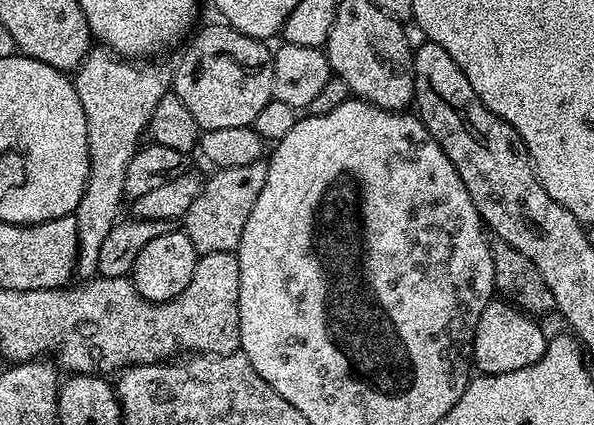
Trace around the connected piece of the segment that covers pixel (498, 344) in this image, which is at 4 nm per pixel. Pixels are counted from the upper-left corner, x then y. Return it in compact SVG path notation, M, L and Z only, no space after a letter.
M492 299L490 304L481 310L481 318L477 322L475 331L475 346L473 349L473 364L480 373L496 376L505 374L513 370L521 370L525 366L533 366L545 354L547 349L548 333L543 333L543 328L538 319L534 316L528 316L526 312L520 312L513 304L508 304L502 299Z

